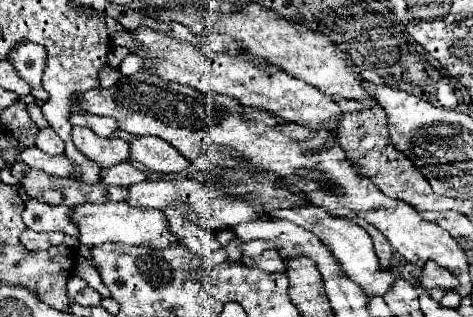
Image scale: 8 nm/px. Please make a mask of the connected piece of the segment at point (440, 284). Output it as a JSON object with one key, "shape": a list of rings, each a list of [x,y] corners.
{"shape":[[[425,263],[419,283],[425,285],[425,289],[455,289],[457,277],[449,275],[449,271],[445,271],[443,267],[437,267],[437,263]]]}

